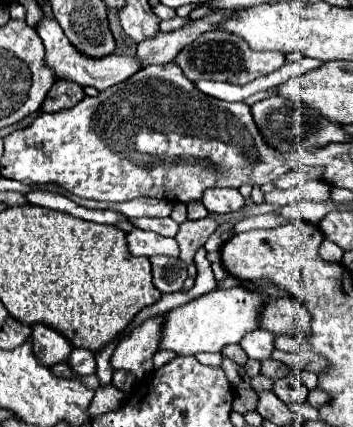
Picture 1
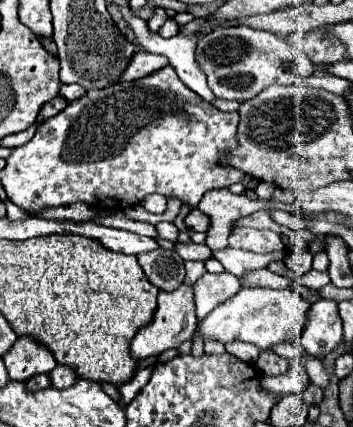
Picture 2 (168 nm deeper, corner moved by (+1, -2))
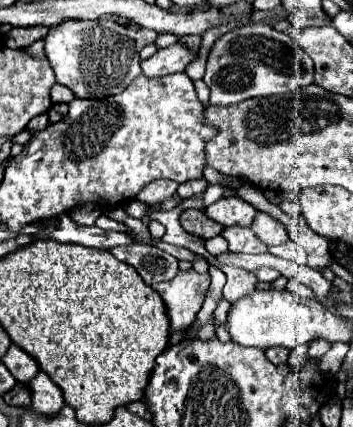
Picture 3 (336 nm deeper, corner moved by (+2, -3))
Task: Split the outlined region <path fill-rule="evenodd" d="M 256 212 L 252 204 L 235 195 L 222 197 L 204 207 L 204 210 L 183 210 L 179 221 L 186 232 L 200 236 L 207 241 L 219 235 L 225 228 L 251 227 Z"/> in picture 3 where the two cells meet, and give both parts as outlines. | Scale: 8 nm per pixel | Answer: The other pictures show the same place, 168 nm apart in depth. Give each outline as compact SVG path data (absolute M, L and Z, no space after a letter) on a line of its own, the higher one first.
M235 195L216 200L204 207L204 212L208 218L225 229L233 226L251 227L257 210L252 204Z
M203 209L183 210L179 221L186 232L200 236L204 241L219 235L224 229L223 226L216 224L214 220L208 218Z

